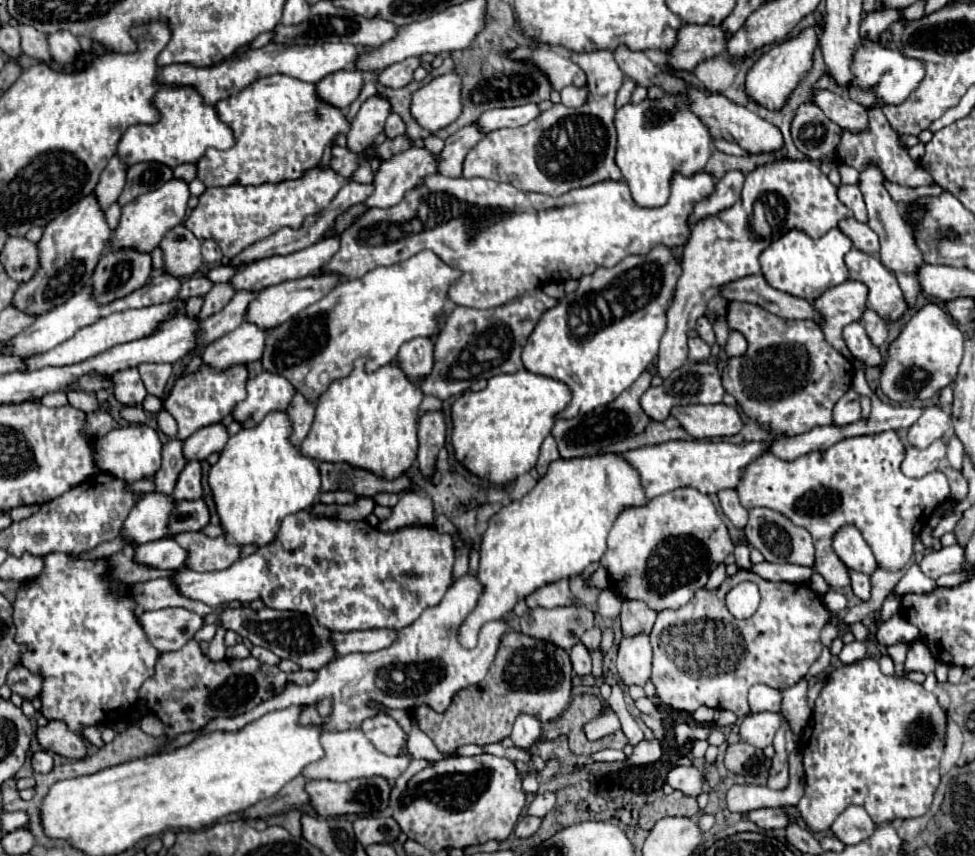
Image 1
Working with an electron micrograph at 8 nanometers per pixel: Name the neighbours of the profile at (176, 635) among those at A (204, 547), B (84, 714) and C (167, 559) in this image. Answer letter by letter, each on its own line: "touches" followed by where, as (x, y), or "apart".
A: apart
B: touches (146, 636)
C: apart

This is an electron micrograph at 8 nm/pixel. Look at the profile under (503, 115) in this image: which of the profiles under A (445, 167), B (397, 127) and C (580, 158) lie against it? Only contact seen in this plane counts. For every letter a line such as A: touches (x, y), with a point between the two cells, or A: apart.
A: touches (479, 129)
B: apart
C: touches (513, 127)

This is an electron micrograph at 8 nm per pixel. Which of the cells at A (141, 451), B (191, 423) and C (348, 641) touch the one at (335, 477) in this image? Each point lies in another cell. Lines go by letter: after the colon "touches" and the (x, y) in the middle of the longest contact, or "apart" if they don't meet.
A: apart
B: apart
C: apart

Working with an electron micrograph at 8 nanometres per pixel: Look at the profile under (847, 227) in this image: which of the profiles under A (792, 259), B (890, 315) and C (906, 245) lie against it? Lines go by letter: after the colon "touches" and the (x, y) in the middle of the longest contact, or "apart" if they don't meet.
A: touches (845, 235)
B: touches (864, 251)
C: touches (876, 235)

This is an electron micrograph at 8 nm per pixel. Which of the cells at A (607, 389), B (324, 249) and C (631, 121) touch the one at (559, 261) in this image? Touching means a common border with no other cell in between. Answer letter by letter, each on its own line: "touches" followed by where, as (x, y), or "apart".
A: touches (624, 259)
B: touches (330, 256)
C: touches (669, 195)

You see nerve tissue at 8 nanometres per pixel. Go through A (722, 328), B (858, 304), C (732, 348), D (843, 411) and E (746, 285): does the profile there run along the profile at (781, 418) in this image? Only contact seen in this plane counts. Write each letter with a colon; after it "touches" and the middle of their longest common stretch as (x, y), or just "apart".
A: touches (728, 324)
B: touches (832, 345)
C: touches (746, 341)
D: touches (836, 402)
E: touches (774, 313)

